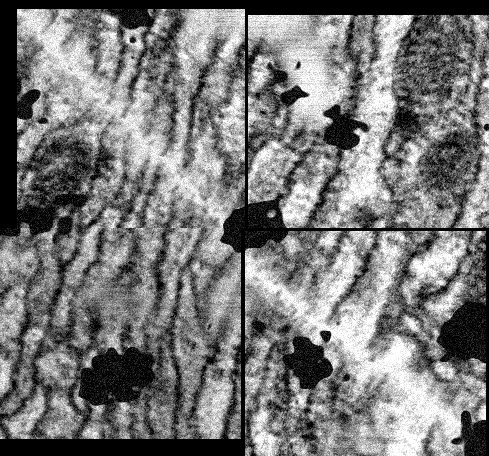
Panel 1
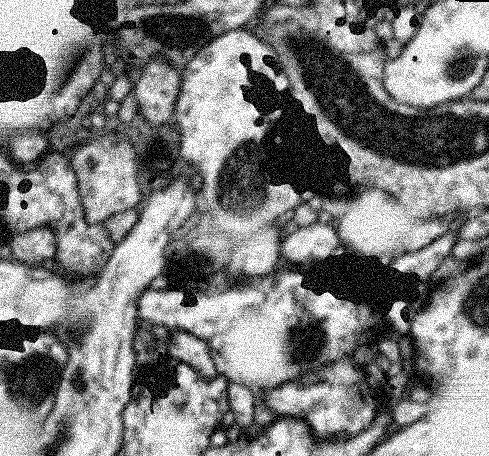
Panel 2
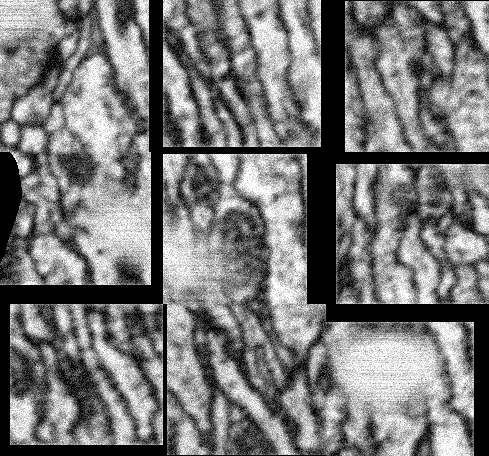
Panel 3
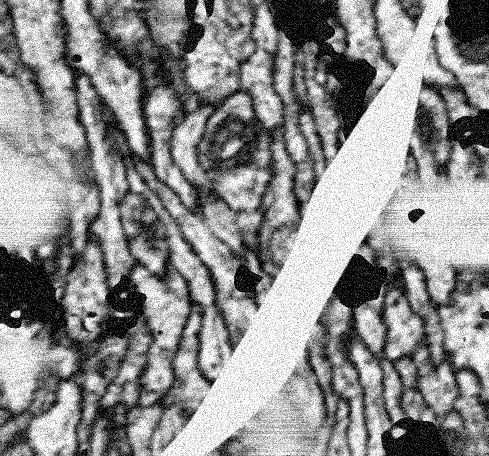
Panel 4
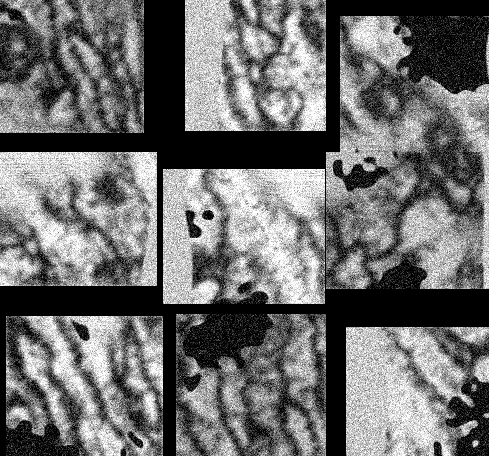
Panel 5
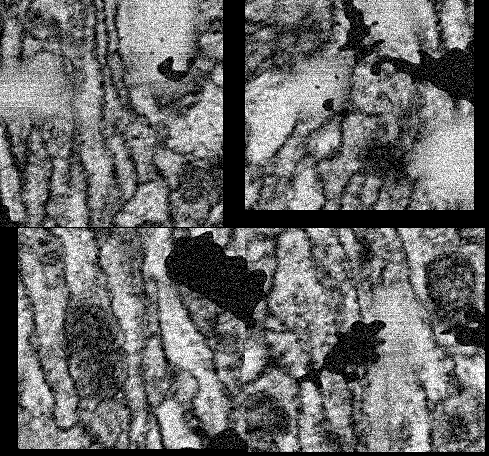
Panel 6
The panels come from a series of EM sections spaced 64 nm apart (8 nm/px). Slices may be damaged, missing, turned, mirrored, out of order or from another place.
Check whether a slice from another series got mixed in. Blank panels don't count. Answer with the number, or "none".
2

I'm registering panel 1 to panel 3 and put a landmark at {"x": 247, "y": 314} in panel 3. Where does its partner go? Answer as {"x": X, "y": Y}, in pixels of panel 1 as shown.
{"x": 278, "y": 136}

